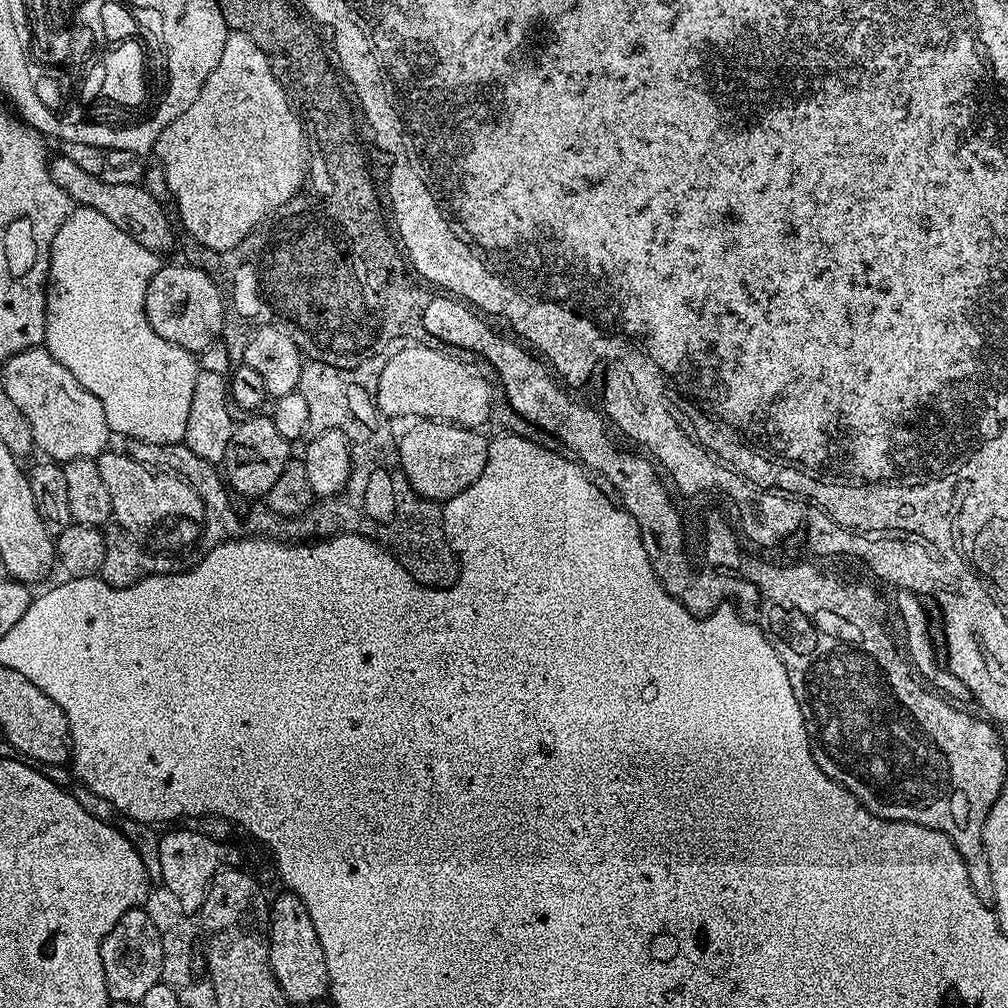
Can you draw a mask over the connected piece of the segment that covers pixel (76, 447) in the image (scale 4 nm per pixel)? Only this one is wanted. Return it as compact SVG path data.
M47 347L28 348L11 356L2 366L2 372L2 387L31 424L35 449L44 453L41 455L48 458L81 456L91 460L109 447L110 429L102 402L98 402L62 362L53 358Z

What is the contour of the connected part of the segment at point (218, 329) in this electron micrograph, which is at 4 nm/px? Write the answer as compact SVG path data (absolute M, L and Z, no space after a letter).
M165 263L148 280L144 299L146 318L158 338L166 338L166 342L174 342L174 346L182 346L187 352L201 354L223 334L224 294L204 269L179 263Z

